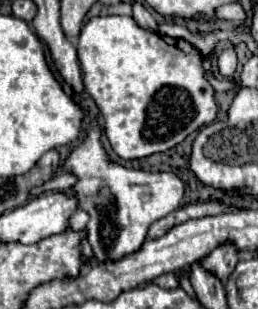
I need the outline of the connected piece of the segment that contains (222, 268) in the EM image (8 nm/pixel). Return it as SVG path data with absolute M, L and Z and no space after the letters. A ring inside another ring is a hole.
M224 242L218 248L214 248L210 252L210 256L204 258L204 268L210 270L212 274L216 274L220 280L226 280L230 276L230 272L234 270L234 266L240 260L240 252L236 250L236 246L232 242Z

